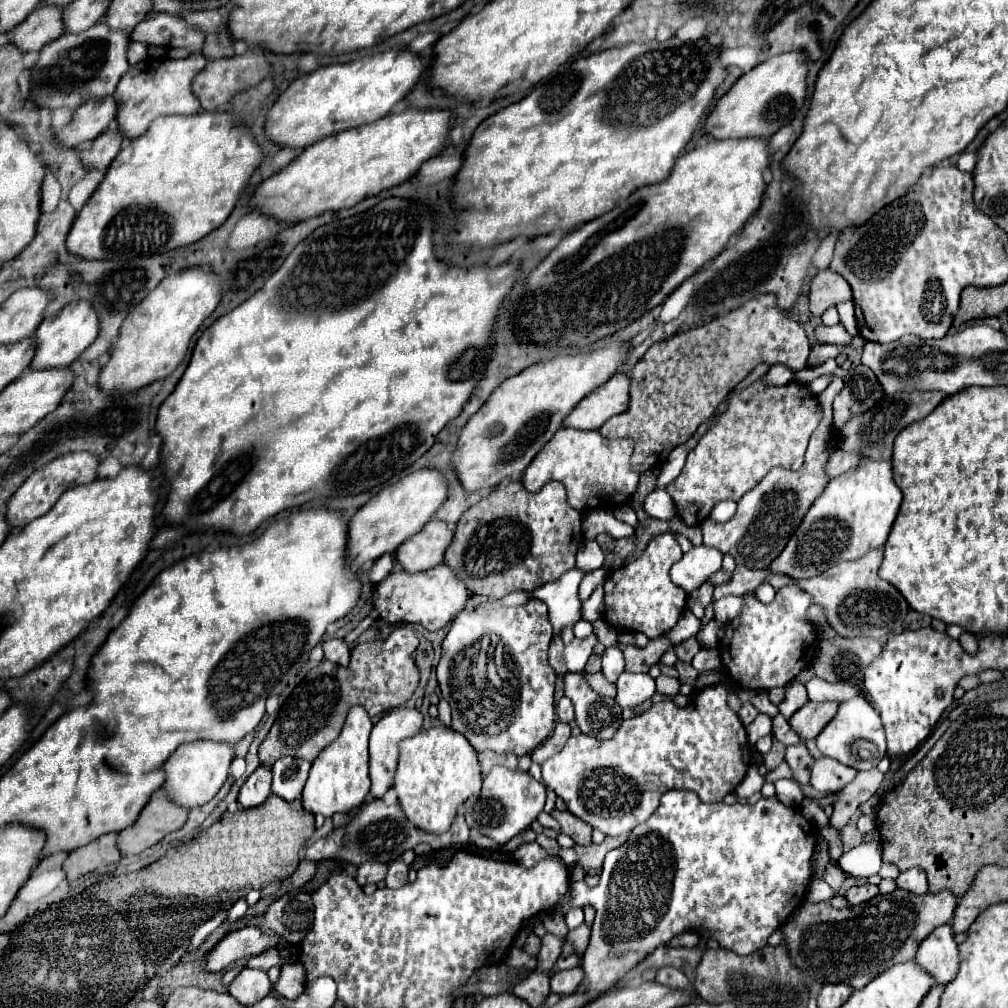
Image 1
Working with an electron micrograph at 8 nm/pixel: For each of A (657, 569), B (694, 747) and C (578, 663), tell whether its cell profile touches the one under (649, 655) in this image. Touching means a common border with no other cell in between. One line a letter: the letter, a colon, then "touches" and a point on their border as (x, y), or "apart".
A: touches (657, 637)
B: apart
C: apart

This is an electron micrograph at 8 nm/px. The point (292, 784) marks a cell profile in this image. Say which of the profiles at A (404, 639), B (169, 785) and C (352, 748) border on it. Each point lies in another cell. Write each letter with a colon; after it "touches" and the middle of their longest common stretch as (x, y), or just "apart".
A: touches (293, 757)
B: apart
C: touches (306, 781)

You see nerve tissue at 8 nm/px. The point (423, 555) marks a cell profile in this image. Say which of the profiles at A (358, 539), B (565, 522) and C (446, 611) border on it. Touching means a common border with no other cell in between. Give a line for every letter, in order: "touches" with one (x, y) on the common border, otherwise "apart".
A: touches (411, 536)
B: touches (447, 547)
C: touches (425, 570)

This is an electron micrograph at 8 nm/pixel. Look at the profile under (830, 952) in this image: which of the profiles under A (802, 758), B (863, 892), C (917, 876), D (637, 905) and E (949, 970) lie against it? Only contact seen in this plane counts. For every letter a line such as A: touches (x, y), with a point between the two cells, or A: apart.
A: apart
B: touches (859, 904)
C: touches (911, 892)
D: touches (792, 913)
E: touches (928, 935)

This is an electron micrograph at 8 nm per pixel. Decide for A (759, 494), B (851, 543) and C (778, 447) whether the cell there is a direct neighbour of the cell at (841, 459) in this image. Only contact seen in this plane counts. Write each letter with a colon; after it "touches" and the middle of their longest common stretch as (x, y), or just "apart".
A: touches (827, 461)
B: touches (846, 471)
C: apart

